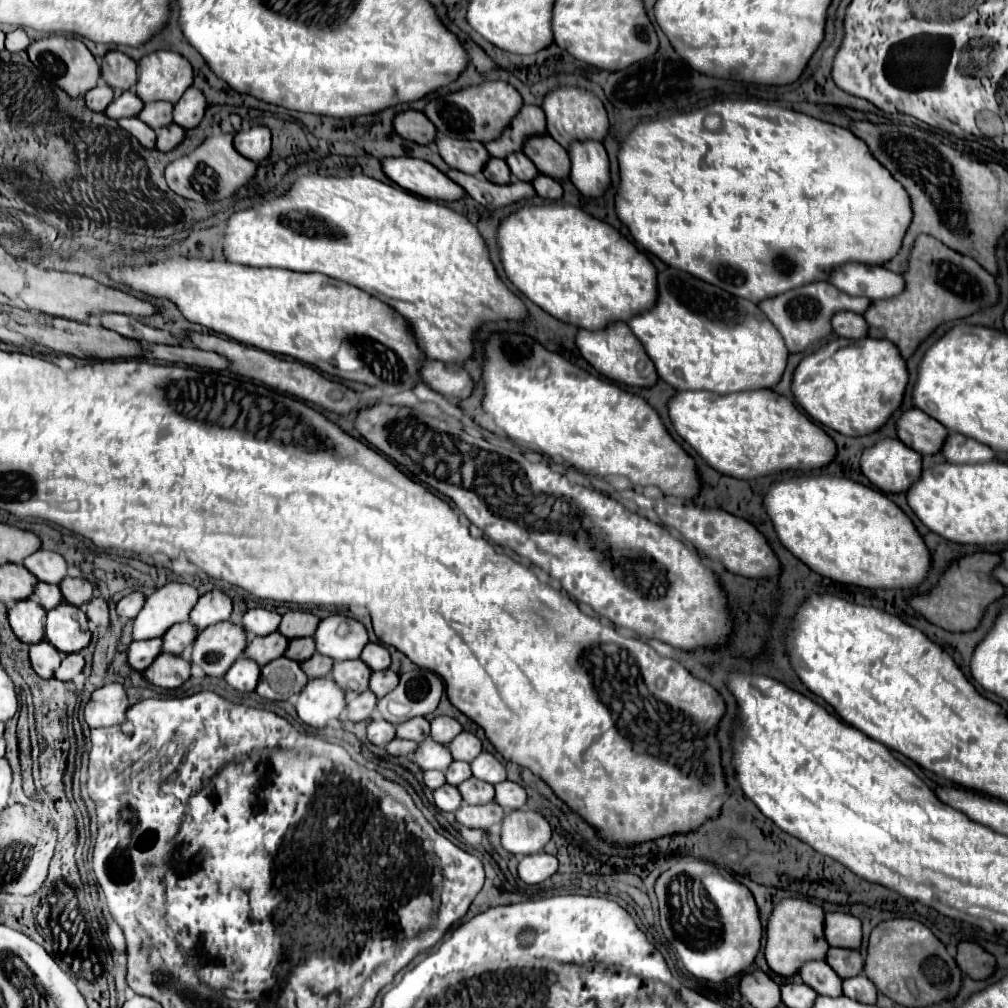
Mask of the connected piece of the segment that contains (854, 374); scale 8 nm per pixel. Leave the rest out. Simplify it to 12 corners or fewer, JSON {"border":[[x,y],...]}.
{"border":[[836,336],[800,360],[792,394],[844,436],[900,406],[892,342]]}

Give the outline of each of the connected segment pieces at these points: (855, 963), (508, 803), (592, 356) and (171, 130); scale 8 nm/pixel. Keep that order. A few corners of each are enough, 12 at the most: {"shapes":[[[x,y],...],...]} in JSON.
{"shapes":[[[830,948],[826,962],[840,978],[862,972],[860,950]],[[510,780],[494,786],[504,810],[526,804],[526,790]],[[626,322],[578,328],[580,354],[606,378],[652,386],[658,372]],[[178,124],[162,126],[156,132],[156,148],[168,152],[184,138]]]}

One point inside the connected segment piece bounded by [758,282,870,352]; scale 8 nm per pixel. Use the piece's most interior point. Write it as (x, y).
(802, 315)

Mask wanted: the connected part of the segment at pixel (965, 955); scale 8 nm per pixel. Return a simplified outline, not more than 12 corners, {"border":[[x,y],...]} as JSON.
{"border":[[974,942],[958,944],[958,968],[974,980],[990,976],[994,956]]}

